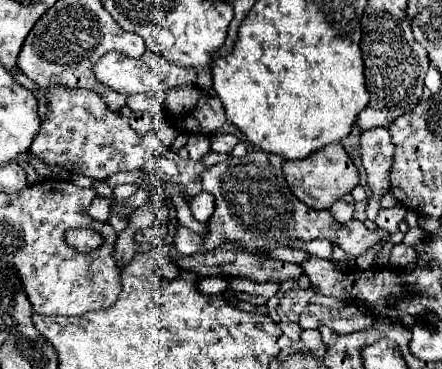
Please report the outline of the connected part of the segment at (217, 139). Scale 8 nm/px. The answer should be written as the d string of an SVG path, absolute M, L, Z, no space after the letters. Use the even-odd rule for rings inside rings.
M216 132L216 134L210 136L210 152L226 154L226 152L230 152L236 144L238 144L238 138L236 138L234 134L222 134L222 132Z

